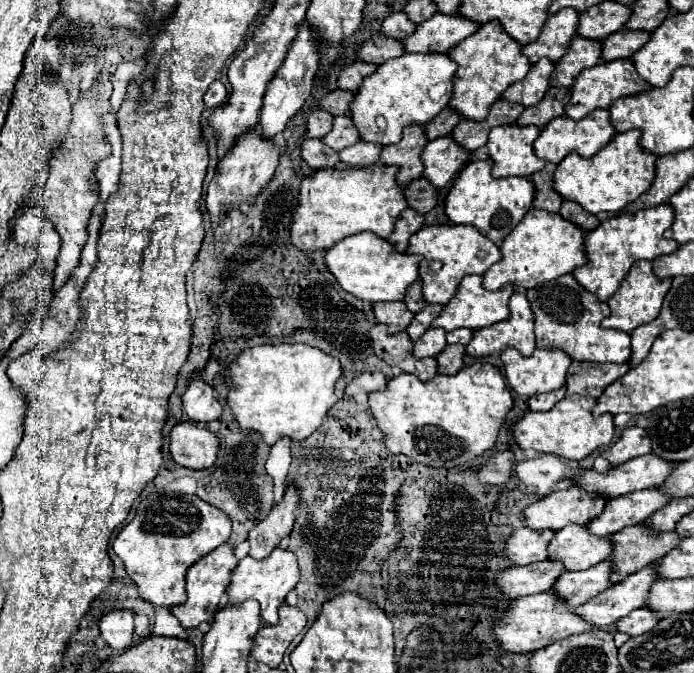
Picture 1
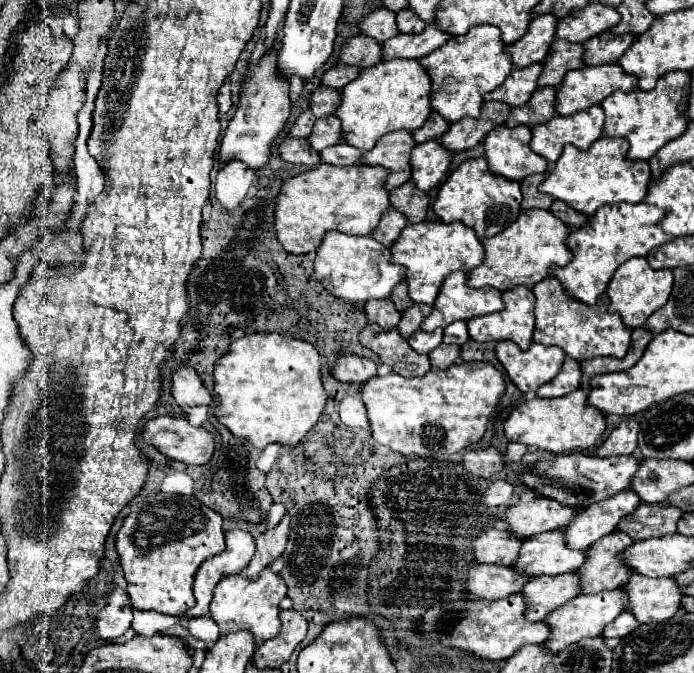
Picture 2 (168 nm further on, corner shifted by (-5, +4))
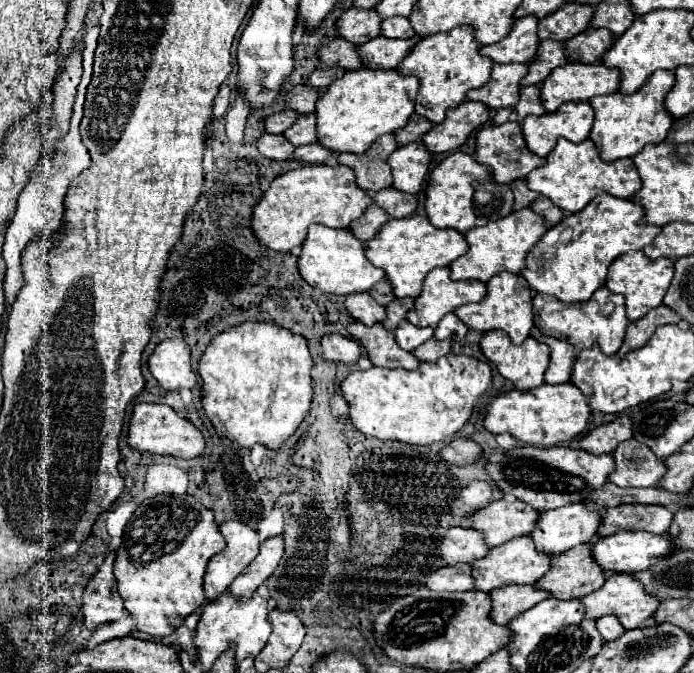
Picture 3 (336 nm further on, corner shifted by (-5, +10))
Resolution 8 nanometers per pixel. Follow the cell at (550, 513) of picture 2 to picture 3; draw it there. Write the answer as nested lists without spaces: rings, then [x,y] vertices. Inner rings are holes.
[[[505,496],[491,502],[487,508],[473,514],[473,528],[485,532],[489,546],[501,546],[517,536],[525,536],[535,530],[541,512],[531,504]]]

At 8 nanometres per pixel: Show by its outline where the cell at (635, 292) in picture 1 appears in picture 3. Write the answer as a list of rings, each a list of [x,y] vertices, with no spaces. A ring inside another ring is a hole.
[[[627,252],[625,256],[619,256],[611,266],[607,274],[605,286],[613,294],[623,294],[625,296],[625,306],[627,306],[627,318],[631,322],[641,320],[649,310],[657,308],[671,284],[673,278],[673,260],[671,258],[661,258],[661,260],[649,260],[643,252]]]

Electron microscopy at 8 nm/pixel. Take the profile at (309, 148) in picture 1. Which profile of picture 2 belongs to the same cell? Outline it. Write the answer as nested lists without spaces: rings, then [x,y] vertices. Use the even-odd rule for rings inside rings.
[[[285,138],[277,146],[277,152],[285,162],[291,162],[291,164],[305,164],[309,168],[319,164],[317,152],[303,138]]]

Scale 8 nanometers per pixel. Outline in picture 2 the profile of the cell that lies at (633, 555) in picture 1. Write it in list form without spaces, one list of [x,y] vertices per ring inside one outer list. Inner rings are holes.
[[[613,532],[595,542],[587,550],[585,566],[575,570],[581,574],[581,592],[583,594],[597,594],[601,590],[613,590],[627,582],[633,574],[623,562],[619,562],[617,554],[631,546],[631,538],[623,532]]]

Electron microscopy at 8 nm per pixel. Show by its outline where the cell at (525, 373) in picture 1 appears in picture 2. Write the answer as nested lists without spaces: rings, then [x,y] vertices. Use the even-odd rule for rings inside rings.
[[[499,342],[495,346],[497,360],[503,364],[511,382],[521,392],[537,392],[539,386],[551,382],[565,360],[565,352],[557,346],[531,344],[529,350],[519,350],[515,342]]]

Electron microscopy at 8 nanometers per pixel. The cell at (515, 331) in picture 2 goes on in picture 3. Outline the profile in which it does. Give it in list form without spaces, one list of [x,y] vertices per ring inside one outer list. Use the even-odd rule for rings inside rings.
[[[501,272],[497,276],[493,276],[493,280],[489,280],[487,284],[487,296],[483,302],[477,304],[467,304],[467,306],[459,306],[455,310],[455,314],[467,324],[467,328],[471,330],[479,330],[479,332],[489,332],[489,330],[505,330],[511,338],[513,344],[521,344],[533,328],[533,312],[531,312],[531,288],[527,284],[527,280],[521,274],[511,274],[511,272]]]

